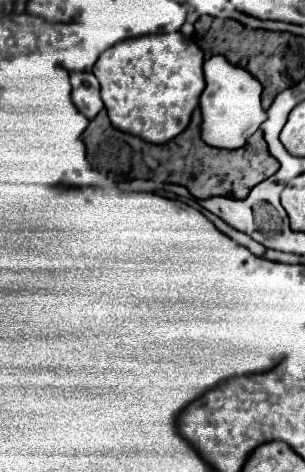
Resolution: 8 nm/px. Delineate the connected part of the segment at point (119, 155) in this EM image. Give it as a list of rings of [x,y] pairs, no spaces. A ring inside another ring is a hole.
[[[102,109],[84,131],[88,163],[98,173],[106,175],[112,181],[152,179],[158,183],[176,183],[176,185],[188,187],[188,191],[196,199],[208,199],[208,197],[244,199],[254,185],[262,183],[264,179],[268,179],[278,171],[280,163],[268,153],[262,131],[256,131],[242,149],[228,151],[228,149],[216,149],[206,145],[200,139],[200,123],[202,123],[202,117],[200,117],[200,111],[196,111],[182,135],[178,135],[166,145],[152,145],[142,141],[140,137],[114,129],[112,123],[108,121],[106,111]]]

